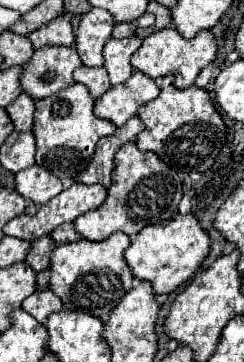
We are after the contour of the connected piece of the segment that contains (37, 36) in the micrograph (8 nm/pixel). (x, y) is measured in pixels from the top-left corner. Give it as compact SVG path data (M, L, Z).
M56 18L50 24L42 26L40 30L34 30L28 34L32 40L34 48L44 48L44 46L74 46L76 34L72 24L66 18Z

